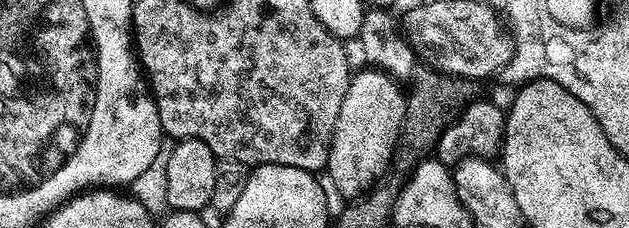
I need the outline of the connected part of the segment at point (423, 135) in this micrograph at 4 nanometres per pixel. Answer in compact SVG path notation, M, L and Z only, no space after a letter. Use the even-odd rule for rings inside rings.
M426 62L415 63L414 73L409 77L408 83L410 88L408 84L404 122L400 126L392 161L393 171L402 172L401 174L413 172L421 160L427 159L435 151L444 130L462 115L463 109L480 96L479 81L440 72Z

